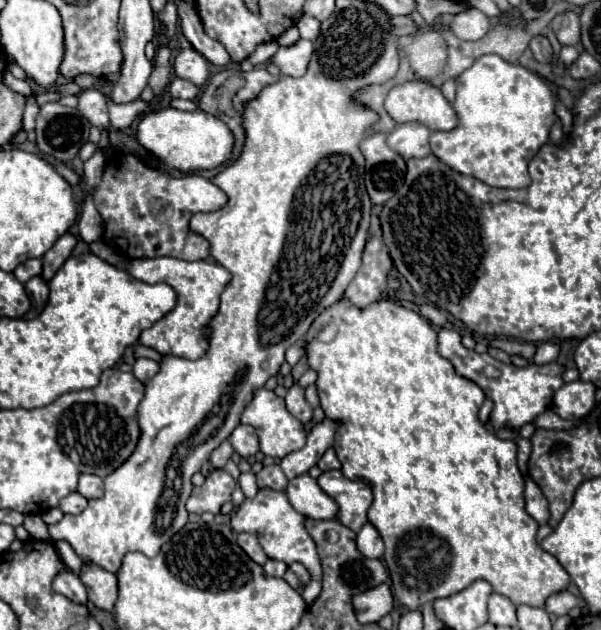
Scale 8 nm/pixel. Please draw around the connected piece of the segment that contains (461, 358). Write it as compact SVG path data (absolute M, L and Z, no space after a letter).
M448 327L438 331L438 351L442 357L446 357L454 365L458 375L480 385L480 389L486 393L486 397L490 397L494 401L494 409L490 415L490 423L492 423L494 431L520 429L522 425L534 421L540 413L550 409L552 395L564 385L564 381L562 381L564 367L558 365L556 361L546 363L546 365L528 363L526 367L514 367L510 363L492 359L488 353L480 355L476 351L466 349L460 343L460 335Z

